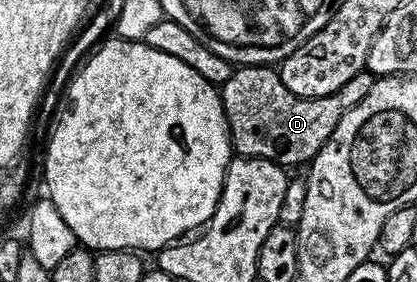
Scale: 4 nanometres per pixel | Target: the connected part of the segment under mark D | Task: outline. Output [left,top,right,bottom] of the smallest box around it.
[219,65,374,169]

